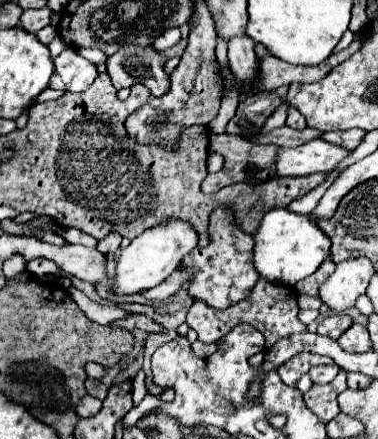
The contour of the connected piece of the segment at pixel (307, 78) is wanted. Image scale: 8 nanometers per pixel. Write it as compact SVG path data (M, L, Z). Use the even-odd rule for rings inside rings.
M354 39L344 51L332 53L324 63L320 65L290 65L280 59L274 59L272 55L264 55L258 59L258 71L262 77L262 85L258 85L258 91L272 91L278 89L280 85L290 85L290 83L314 83L326 77L336 65L346 61L352 53L356 53L362 45L362 39Z

